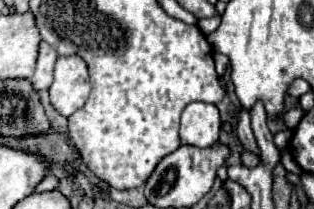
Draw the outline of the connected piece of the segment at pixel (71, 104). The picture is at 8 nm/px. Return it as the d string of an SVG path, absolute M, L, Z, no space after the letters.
M59 56L55 62L55 80L49 88L51 104L63 114L71 116L89 98L89 72L81 56Z

